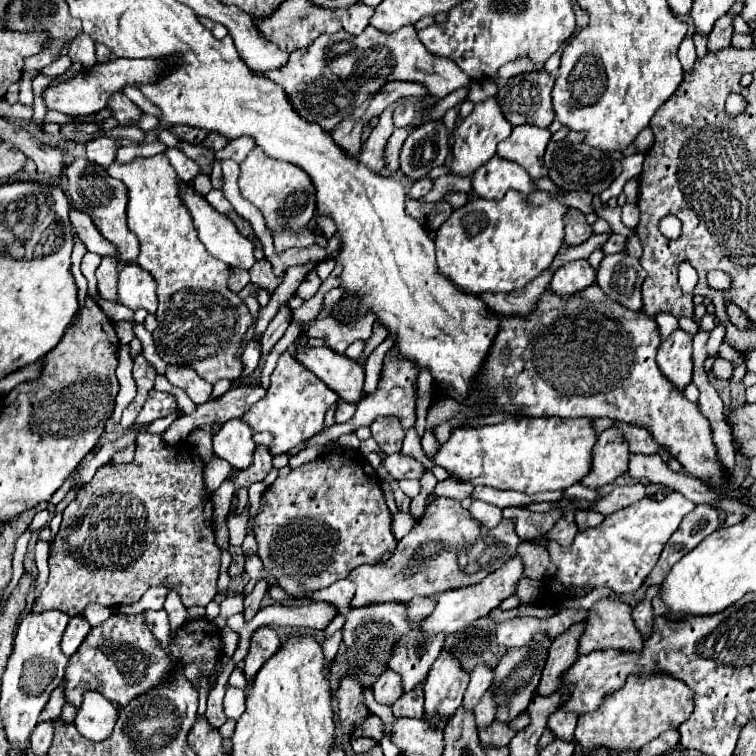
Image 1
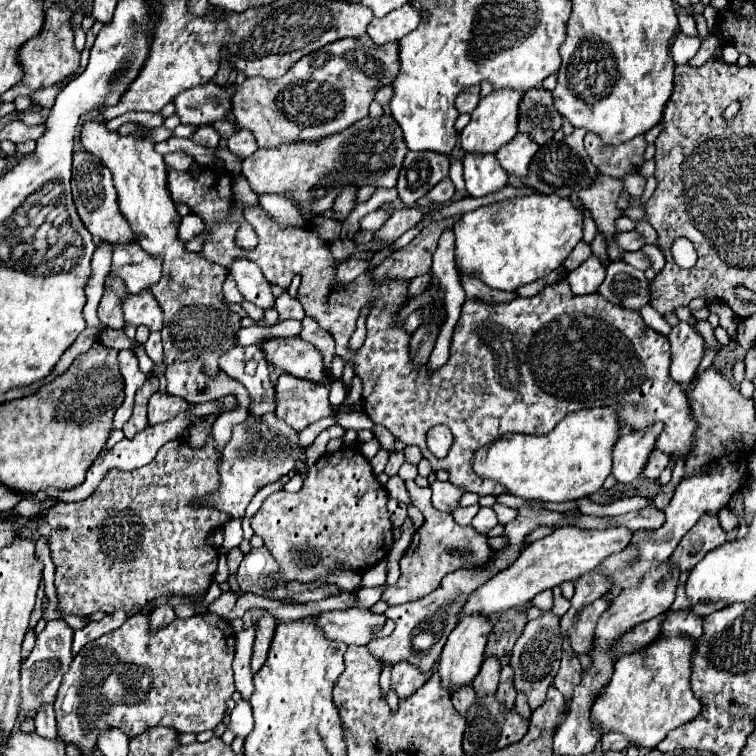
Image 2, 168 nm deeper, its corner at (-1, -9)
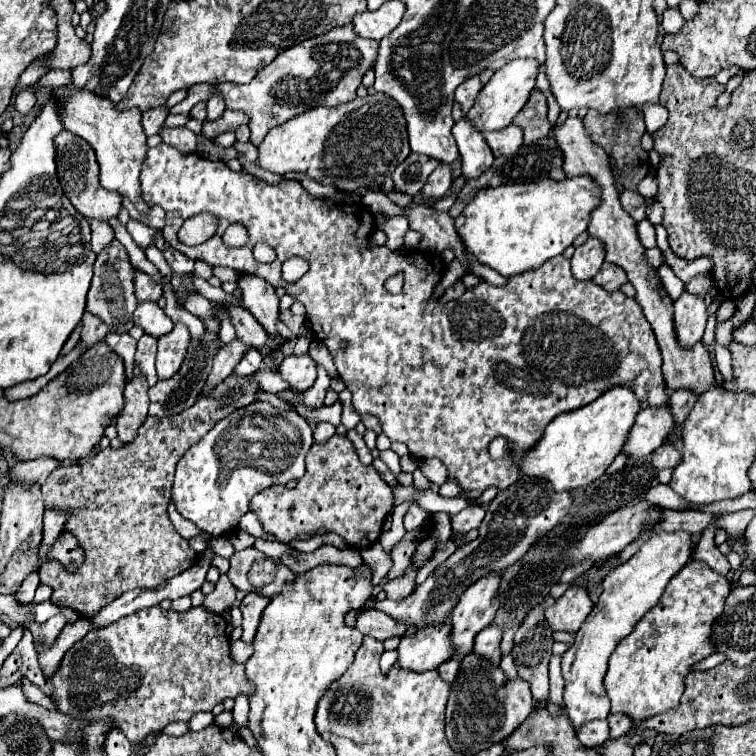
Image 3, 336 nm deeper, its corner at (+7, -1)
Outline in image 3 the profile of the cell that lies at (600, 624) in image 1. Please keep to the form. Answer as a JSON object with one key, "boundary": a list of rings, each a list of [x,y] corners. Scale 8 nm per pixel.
{"boundary":[[[569,588],[553,606],[545,610],[545,620],[551,630],[563,630],[575,634],[593,608],[593,602],[585,588]]]}

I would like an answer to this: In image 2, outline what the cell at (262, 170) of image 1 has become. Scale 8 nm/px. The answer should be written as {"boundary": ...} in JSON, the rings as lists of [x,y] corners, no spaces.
{"boundary":[[[391,114],[365,118],[345,128],[345,132],[327,136],[315,144],[279,144],[277,148],[259,148],[243,160],[243,176],[257,194],[279,194],[291,198],[299,208],[311,214],[323,214],[333,206],[341,188],[349,184],[393,188],[403,166],[407,148],[399,124]]]}

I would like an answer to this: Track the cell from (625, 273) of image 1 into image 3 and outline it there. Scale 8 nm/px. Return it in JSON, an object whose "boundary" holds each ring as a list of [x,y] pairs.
{"boundary":[[[603,262],[601,270],[595,274],[593,282],[599,284],[599,286],[603,286],[607,292],[617,292],[627,282],[627,274],[617,264]]]}

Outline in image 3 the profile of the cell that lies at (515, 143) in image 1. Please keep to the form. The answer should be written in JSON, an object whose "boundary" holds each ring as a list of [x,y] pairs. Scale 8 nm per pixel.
{"boundary":[[[507,126],[505,130],[497,130],[497,132],[485,132],[483,136],[485,136],[487,144],[491,146],[495,158],[511,156],[523,144],[523,132],[517,126]]]}

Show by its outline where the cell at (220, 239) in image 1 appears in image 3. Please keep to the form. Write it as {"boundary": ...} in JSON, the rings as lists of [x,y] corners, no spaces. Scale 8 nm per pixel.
{"boundary":[[[241,274],[239,288],[243,292],[243,306],[267,328],[269,334],[277,334],[275,320],[279,316],[279,300],[275,288],[255,274]]]}

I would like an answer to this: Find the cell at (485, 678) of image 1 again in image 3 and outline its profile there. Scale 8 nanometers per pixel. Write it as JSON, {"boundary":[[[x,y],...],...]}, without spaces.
{"boundary":[[[489,626],[485,630],[481,630],[477,634],[473,652],[477,656],[487,658],[493,666],[497,666],[501,662],[501,650],[499,650],[499,642],[501,642],[501,630],[497,626]]]}

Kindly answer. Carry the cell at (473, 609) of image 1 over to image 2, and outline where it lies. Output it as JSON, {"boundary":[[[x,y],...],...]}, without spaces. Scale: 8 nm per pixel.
{"boundary":[[[563,526],[553,530],[549,536],[535,540],[529,544],[529,548],[523,550],[523,554],[511,564],[507,570],[493,576],[489,582],[485,582],[481,588],[477,588],[459,618],[467,614],[483,614],[491,616],[501,610],[509,610],[515,606],[525,604],[527,600],[533,600],[535,594],[543,590],[551,590],[567,580],[577,580],[579,576],[591,572],[605,560],[605,556],[611,556],[613,552],[621,552],[621,548],[629,546],[629,540],[633,538],[633,532],[623,526],[613,526],[605,530],[581,530],[575,526]]]}

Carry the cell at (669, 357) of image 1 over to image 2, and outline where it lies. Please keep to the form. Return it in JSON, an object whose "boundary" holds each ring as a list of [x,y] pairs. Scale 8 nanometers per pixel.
{"boundary":[[[679,322],[669,334],[669,342],[673,354],[671,378],[685,386],[693,380],[699,368],[699,362],[705,352],[705,340],[691,322]]]}

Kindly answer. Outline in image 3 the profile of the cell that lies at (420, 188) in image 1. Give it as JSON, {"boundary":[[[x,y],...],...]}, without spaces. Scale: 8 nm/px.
{"boundary":[[[439,164],[433,174],[427,178],[425,186],[423,186],[423,196],[427,198],[443,198],[447,194],[447,190],[451,188],[451,168],[447,164]]]}

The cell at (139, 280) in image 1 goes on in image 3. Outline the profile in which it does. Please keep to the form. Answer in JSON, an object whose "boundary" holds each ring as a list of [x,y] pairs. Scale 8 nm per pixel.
{"boundary":[[[141,302],[133,312],[133,320],[145,330],[145,334],[151,334],[155,338],[173,330],[171,318],[159,308],[157,302]]]}

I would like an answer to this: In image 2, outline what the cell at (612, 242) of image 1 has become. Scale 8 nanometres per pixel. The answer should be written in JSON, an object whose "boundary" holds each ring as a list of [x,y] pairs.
{"boundary":[[[625,252],[625,254],[623,254],[623,262],[631,264],[631,266],[637,268],[637,270],[647,270],[647,268],[651,266],[649,258],[647,258],[643,252]]]}

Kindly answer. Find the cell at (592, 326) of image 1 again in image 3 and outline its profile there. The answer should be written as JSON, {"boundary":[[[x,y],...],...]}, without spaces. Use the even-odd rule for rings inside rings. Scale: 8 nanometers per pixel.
{"boundary":[[[167,144],[149,148],[141,172],[141,188],[149,206],[159,204],[165,208],[167,224],[163,236],[173,248],[191,260],[201,260],[211,266],[229,266],[239,274],[249,272],[263,276],[271,286],[283,286],[287,294],[301,302],[315,336],[331,348],[337,372],[353,394],[355,410],[359,414],[377,416],[383,434],[407,444],[413,456],[437,456],[445,464],[449,478],[463,490],[485,490],[489,486],[505,490],[519,480],[515,460],[539,440],[539,434],[555,414],[585,406],[587,388],[627,386],[637,400],[649,402],[649,406],[661,408],[669,404],[667,386],[661,374],[661,350],[641,306],[623,292],[605,292],[593,280],[575,282],[571,278],[569,260],[563,256],[555,256],[535,270],[509,278],[503,288],[479,282],[477,286],[467,288],[459,300],[439,304],[429,302],[429,296],[441,280],[441,256],[421,250],[413,250],[413,256],[397,256],[397,252],[391,252],[385,246],[371,248],[367,238],[375,228],[373,216],[367,210],[361,212],[361,204],[327,206],[321,198],[309,196],[295,180],[269,186],[245,172],[233,172],[221,160],[213,162],[199,154],[185,156]],[[201,212],[209,212],[219,220],[215,236],[199,246],[181,244],[177,232],[183,218]],[[231,222],[243,222],[249,230],[251,240],[241,248],[227,248],[221,242],[221,236]],[[257,242],[267,242],[277,252],[277,258],[271,264],[261,264],[253,258],[253,246]],[[291,256],[309,262],[307,274],[297,282],[285,282],[281,278],[281,264]],[[427,266],[431,268],[429,272]],[[397,272],[405,274],[405,286],[399,296],[391,296],[385,292],[383,284]],[[343,340],[349,342],[345,350],[341,348]],[[495,436],[505,436],[509,440],[515,450],[513,458],[497,462],[489,458],[487,444]]]}

